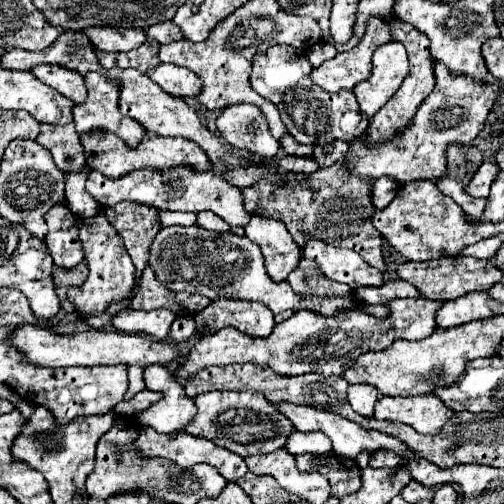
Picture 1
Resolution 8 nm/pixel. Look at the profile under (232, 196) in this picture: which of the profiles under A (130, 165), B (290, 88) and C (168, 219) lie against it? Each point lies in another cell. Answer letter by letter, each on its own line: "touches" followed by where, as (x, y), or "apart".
A: touches (149, 168)
B: apart
C: touches (178, 211)

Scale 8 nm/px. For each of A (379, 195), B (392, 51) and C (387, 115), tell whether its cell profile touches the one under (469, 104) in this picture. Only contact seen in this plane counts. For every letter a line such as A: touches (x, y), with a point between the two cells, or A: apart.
A: touches (390, 178)
B: apart
C: touches (422, 101)

